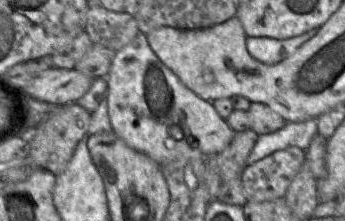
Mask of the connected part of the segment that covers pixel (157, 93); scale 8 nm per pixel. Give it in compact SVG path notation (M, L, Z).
M139 33L118 52L107 74L108 114L113 132L131 148L162 166L175 158L220 154L232 141L235 131L221 118L210 101L200 98L157 57L147 36Z

